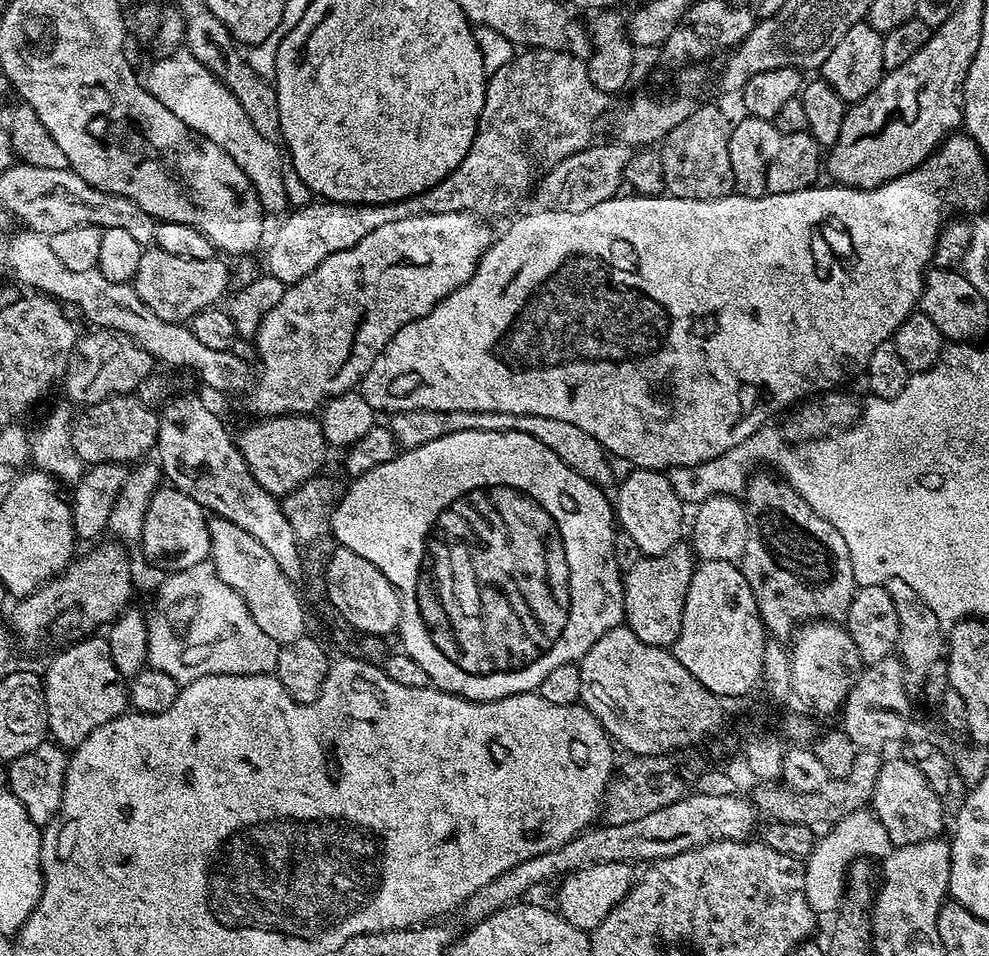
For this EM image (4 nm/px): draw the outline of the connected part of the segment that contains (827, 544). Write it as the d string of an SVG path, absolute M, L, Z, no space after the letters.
M768 470L760 471L764 472L757 471L747 481L742 493L748 509L748 533L744 558L738 565L753 590L761 622L773 637L791 637L809 622L843 621L858 587L850 566L850 550L846 550L846 541L826 518L818 518L818 514L810 510L808 503L788 485L787 480Z

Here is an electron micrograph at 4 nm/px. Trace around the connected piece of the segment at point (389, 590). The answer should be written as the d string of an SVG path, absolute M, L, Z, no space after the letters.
M337 547L326 570L326 586L328 601L336 607L336 614L347 627L363 634L365 637L391 637L400 627L400 593L396 587L374 566L374 562L366 562L362 554L354 554L354 550Z

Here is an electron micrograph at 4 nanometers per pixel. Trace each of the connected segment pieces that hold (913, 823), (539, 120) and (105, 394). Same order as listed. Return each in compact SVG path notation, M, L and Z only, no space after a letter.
M888 758L883 761L874 783L870 808L882 826L886 826L886 834L890 834L893 845L899 846L937 839L944 828L944 803L937 792L930 790L930 782L922 778L922 770L918 770L918 766L914 766L911 760Z
M533 48L516 54L508 65L487 77L484 90L484 105L480 121L474 134L474 142L462 158L462 162L442 182L417 196L407 196L405 200L393 200L391 204L337 204L335 202L316 202L305 208L289 211L276 228L276 233L267 241L267 275L278 278L285 286L296 284L306 274L310 274L330 254L338 254L353 246L370 230L386 226L386 222L398 222L402 218L422 214L450 214L451 212L471 212L481 218L502 216L510 211L520 199L527 197L536 187L541 176L558 166L562 158L578 154L578 150L593 143L592 131L600 120L600 115L608 108L609 93L598 90L590 82L588 65L585 61L570 54L554 50Z
M100 330L95 334L96 337L88 336L85 340L83 337L78 348L79 355L75 357L63 381L69 398L84 400L85 405L97 404L99 400L105 400L111 396L135 393L136 387L154 372L152 355L139 348L129 336L107 330Z

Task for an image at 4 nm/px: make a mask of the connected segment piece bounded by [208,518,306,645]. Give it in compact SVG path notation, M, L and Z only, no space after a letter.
M219 518L209 519L208 537L212 543L210 564L216 577L242 597L261 630L270 634L270 638L274 638L279 645L289 644L305 635L305 601L297 585L290 578L286 578L286 574L282 574L278 562L274 562L273 556L264 549L262 542L250 538L250 534L234 526L234 522Z

